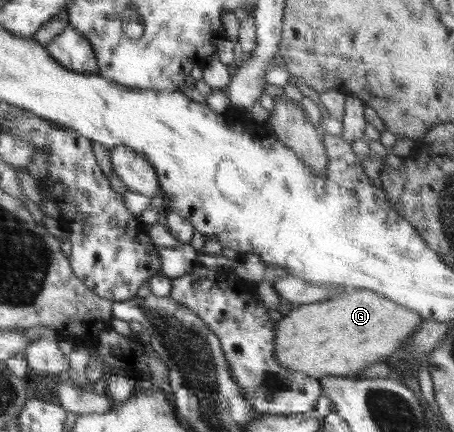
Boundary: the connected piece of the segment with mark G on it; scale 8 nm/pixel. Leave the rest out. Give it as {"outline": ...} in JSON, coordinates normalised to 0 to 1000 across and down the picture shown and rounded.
{"outline":[[[802,669],[769,671],[716,697],[632,715],[626,736],[606,745],[606,826],[628,861],[654,859],[698,880],[714,873],[769,873],[822,840],[852,833],[888,799],[888,789],[919,766],[932,741],[916,720],[855,694],[830,676]]]}

